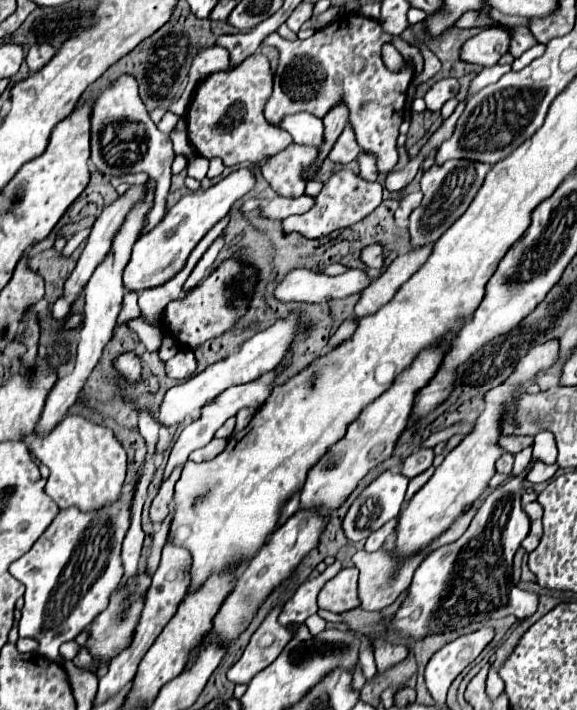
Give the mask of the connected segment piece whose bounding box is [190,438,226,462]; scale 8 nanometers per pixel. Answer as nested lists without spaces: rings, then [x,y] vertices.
[[[212,438],[206,446],[202,446],[202,448],[198,448],[198,450],[194,450],[192,454],[190,454],[190,460],[194,460],[194,462],[202,462],[202,460],[210,460],[210,458],[214,458],[218,452],[222,452],[222,448],[226,446],[226,440],[220,440],[220,438]]]

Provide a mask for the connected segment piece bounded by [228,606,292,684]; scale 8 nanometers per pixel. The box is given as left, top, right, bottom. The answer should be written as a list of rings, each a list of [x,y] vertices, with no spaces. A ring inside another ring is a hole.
[[[276,606],[254,632],[242,658],[228,670],[228,680],[234,684],[248,684],[282,652],[282,646],[286,646],[286,642],[292,638],[292,632],[278,624],[278,612],[280,606]]]

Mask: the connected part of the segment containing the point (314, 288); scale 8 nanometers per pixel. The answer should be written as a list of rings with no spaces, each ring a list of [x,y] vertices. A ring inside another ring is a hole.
[[[292,270],[276,288],[282,302],[330,302],[332,298],[348,298],[360,294],[372,284],[366,270],[348,270],[342,276],[326,276],[312,270]]]

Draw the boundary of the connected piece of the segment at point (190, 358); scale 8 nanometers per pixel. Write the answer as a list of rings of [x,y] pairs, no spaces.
[[[178,350],[176,356],[172,356],[166,362],[166,370],[168,370],[168,374],[172,372],[172,378],[182,378],[182,374],[192,376],[194,374],[192,370],[196,370],[196,368],[198,368],[198,360],[192,350]]]

